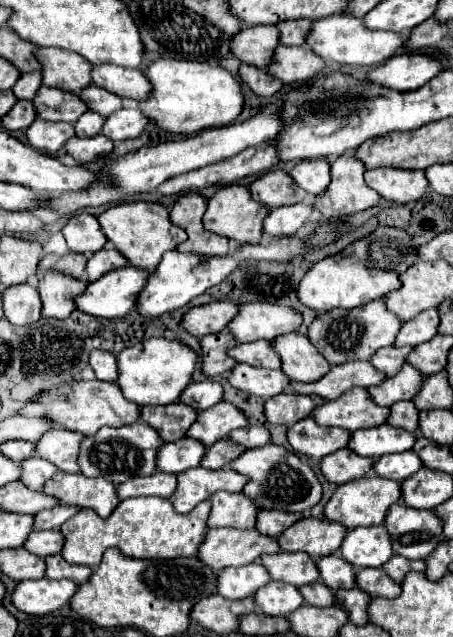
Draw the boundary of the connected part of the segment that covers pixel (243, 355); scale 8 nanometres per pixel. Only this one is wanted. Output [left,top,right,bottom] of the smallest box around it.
[227,340,281,368]

